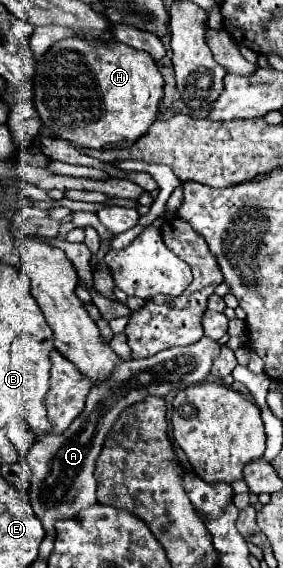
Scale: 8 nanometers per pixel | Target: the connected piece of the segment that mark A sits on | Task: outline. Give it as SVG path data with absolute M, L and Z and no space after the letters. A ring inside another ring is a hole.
M203 336L197 344L191 344L191 346L163 350L143 360L119 362L105 384L91 388L81 416L73 420L67 432L59 436L49 434L33 444L31 452L23 460L31 470L29 500L35 510L35 516L43 522L45 534L53 536L55 522L69 520L79 510L85 510L97 504L97 494L95 494L97 482L93 478L95 460L101 452L107 432L111 430L113 422L123 412L123 408L147 396L167 396L173 390L183 390L187 386L201 384L203 380L207 380L217 354L219 354L219 344Z

